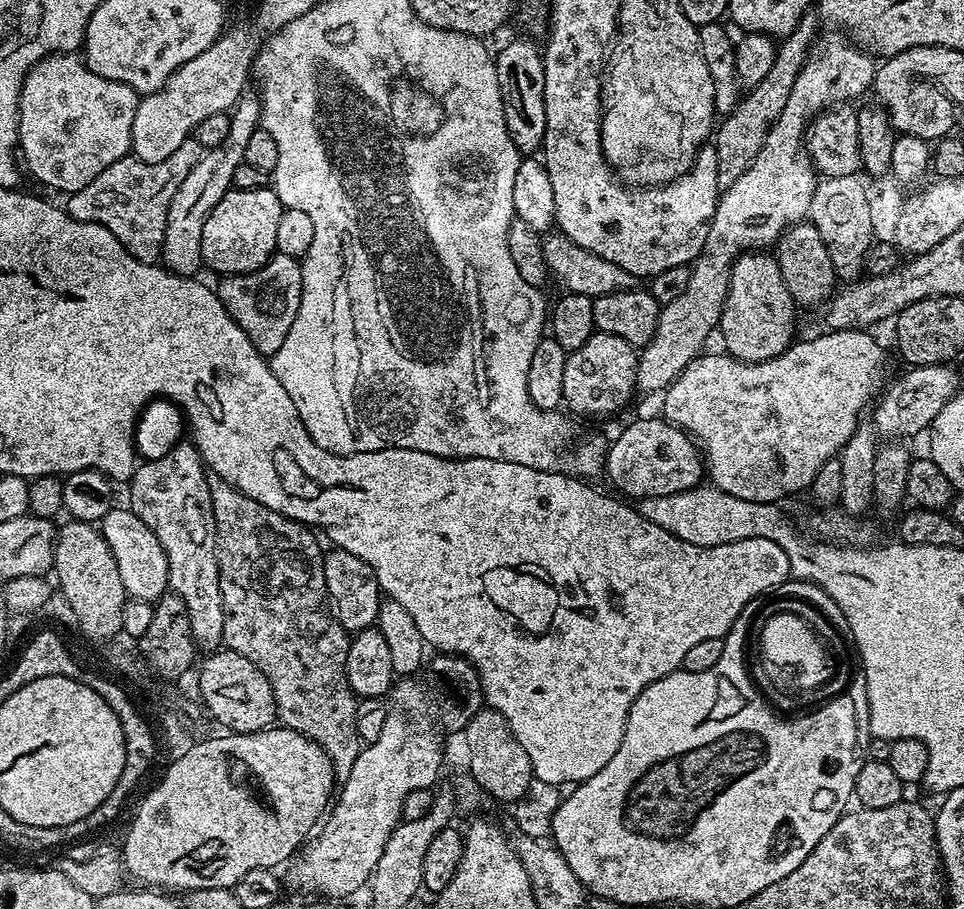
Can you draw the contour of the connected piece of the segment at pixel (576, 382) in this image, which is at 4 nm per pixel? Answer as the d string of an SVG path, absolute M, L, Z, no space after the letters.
M593 332L578 350L568 353L562 377L564 404L580 416L612 416L627 406L632 395L637 395L637 349L618 334Z

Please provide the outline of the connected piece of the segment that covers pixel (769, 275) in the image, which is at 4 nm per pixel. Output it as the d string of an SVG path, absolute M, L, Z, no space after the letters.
M764 250L743 252L734 262L730 274L730 286L726 294L724 309L720 315L718 336L724 339L723 351L747 364L766 362L778 354L782 354L797 339L796 312L798 305L792 299L790 290L786 290L786 282L782 282L782 270L778 266L775 255Z

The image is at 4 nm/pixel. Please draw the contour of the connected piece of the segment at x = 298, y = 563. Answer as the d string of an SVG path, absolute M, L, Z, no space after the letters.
M214 475L208 476L208 489L212 499L212 509L214 510L214 522L216 523L216 557L220 563L220 589L222 590L222 602L224 603L224 639L227 651L237 652L262 670L270 682L274 692L274 702L276 703L276 715L279 723L283 727L294 730L322 746L324 753L330 758L332 772L337 781L342 782L350 774L354 762L358 758L362 747L362 741L356 729L356 706L358 698L352 692L350 682L346 678L346 654L348 653L349 633L344 631L342 625L337 624L329 605L326 603L326 578L324 577L324 556L320 552L320 544L316 541L317 533L306 524L299 524L296 520L286 518L258 502L254 498L246 498L234 486L230 486L222 478Z

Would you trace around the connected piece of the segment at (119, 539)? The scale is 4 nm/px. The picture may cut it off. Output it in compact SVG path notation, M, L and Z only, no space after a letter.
M113 506L104 519L99 521L100 533L110 546L110 554L114 554L114 563L118 566L125 593L133 600L155 602L169 591L166 550L162 550L162 542L154 538L154 530L150 530L142 518L132 513L131 507L123 507Z

